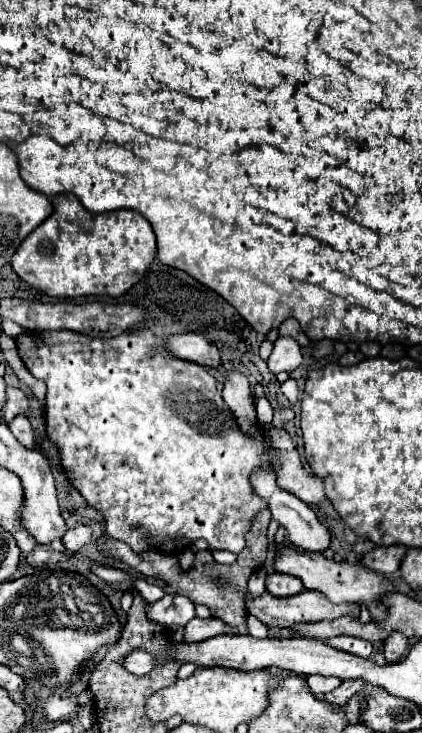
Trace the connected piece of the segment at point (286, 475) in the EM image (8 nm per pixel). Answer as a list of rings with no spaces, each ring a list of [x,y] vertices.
[[[267,427],[267,435],[273,439],[273,447],[277,447],[281,455],[281,471],[277,473],[277,485],[285,491],[291,491],[307,505],[323,505],[327,501],[323,479],[307,473],[301,467],[299,453],[291,443],[287,431]]]

